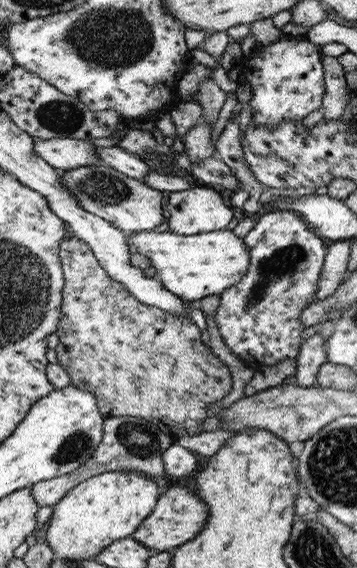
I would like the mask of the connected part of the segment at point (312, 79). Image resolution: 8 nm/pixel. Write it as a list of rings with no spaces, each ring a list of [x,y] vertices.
[[[307,38],[279,40],[269,46],[257,46],[247,63],[242,57],[232,74],[238,84],[251,87],[248,104],[252,108],[252,121],[266,127],[274,127],[283,119],[301,121],[315,109],[321,108],[327,96],[321,50],[317,43]]]

